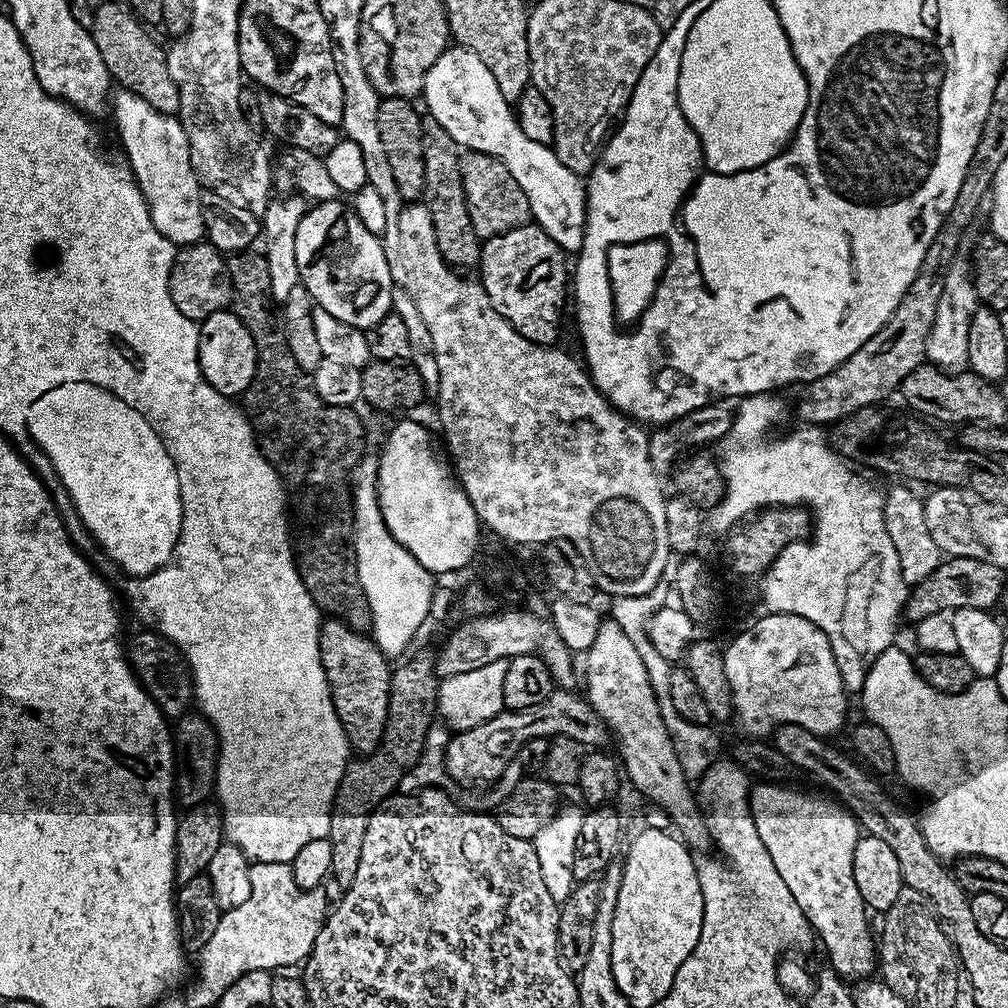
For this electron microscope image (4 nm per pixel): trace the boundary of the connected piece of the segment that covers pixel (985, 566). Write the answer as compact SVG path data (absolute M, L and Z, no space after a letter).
M961 556L941 563L940 569L933 576L915 585L908 593L908 603L904 605L903 615L915 622L935 612L948 612L957 608L995 609L1000 595L1004 592L1005 569L990 562Z

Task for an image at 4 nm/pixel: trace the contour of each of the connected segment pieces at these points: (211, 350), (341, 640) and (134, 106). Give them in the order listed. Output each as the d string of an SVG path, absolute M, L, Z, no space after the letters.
M225 310L210 314L199 321L198 327L198 362L204 381L229 398L239 397L247 388L253 387L256 378L254 338L250 338L250 330L246 330L235 312Z
M335 618L325 619L321 623L320 657L328 679L332 705L344 725L351 751L356 754L377 751L380 741L384 739L390 706L393 669L389 657L376 647L376 641L371 635L355 632L346 626L346 622Z
M127 90L117 91L111 97L110 112L116 115L120 142L128 155L127 167L136 177L154 226L178 248L201 243L206 233L201 208L202 182L193 168L189 140L179 119L154 110L146 98Z

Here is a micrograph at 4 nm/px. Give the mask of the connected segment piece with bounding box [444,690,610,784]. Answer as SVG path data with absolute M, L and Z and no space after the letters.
M553 690L550 698L546 698L546 702L534 706L529 711L510 712L502 710L497 716L482 722L478 726L457 731L445 748L444 762L449 781L456 782L457 780L460 784L484 784L487 780L489 782L497 781L503 771L506 770L506 766L521 755L524 743L528 740L533 740L535 736L545 738L565 736L585 746L604 746L604 743L610 740L608 725L600 719L599 714L583 695L575 696L575 694L576 692L572 690Z

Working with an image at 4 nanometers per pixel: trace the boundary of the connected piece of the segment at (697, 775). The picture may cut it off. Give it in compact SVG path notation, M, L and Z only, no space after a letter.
M652 594L647 596L615 597L611 601L612 612L610 612L610 616L622 628L623 632L628 635L631 642L634 643L634 648L638 651L638 656L642 660L643 665L646 666L647 676L651 682L651 689L654 690L656 701L659 704L660 716L663 718L664 725L668 728L669 735L672 736L679 746L679 762L682 766L683 777L686 778L689 784L696 784L703 781L710 766L719 759L721 755L720 740L713 734L713 729L682 719L674 707L674 702L671 701L670 694L673 692L673 665L658 650L654 650L653 642L646 631L647 623L660 606L659 601L655 600L656 598Z

